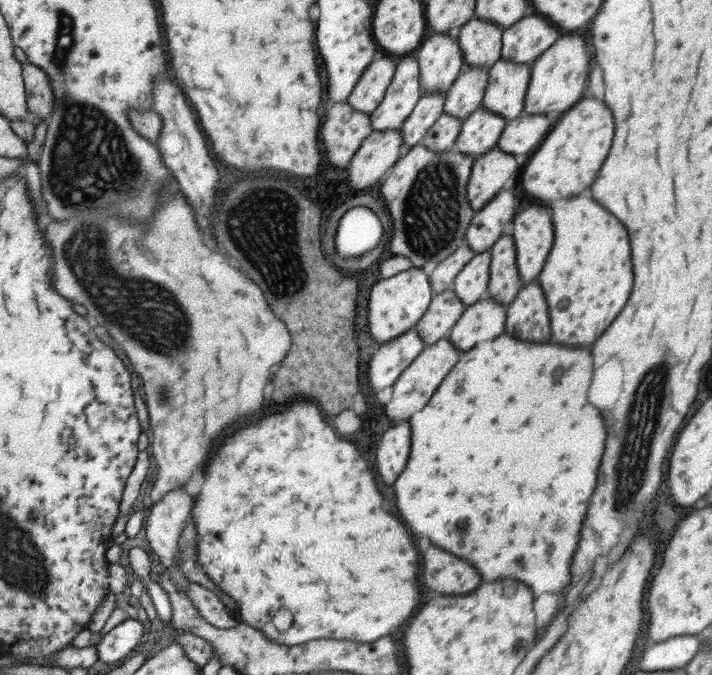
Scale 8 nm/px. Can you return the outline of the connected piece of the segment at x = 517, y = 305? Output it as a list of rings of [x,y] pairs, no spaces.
[[[537,280],[522,285],[506,307],[504,332],[519,340],[549,340],[549,320],[545,298]]]

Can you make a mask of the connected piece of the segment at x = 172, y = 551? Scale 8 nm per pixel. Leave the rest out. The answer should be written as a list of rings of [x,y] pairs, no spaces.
[[[171,488],[171,491],[163,498],[159,498],[159,502],[153,502],[145,520],[145,538],[149,542],[149,548],[158,556],[161,566],[169,574],[169,580],[175,584],[177,592],[183,592],[187,595],[189,581],[185,579],[185,575],[181,571],[181,557],[177,551],[177,540],[179,540],[183,526],[189,521],[191,498],[181,488],[175,488],[175,490]]]

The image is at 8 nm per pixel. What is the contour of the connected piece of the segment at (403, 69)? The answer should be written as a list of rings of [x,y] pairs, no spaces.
[[[407,54],[397,58],[393,76],[379,106],[369,113],[371,130],[398,129],[421,95],[415,56]]]

